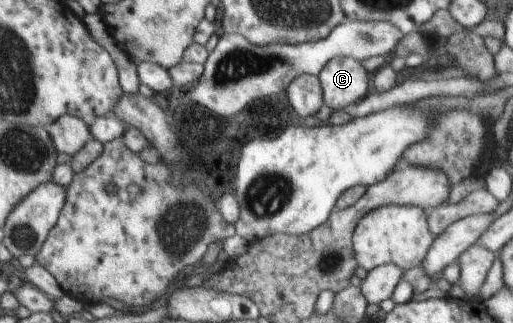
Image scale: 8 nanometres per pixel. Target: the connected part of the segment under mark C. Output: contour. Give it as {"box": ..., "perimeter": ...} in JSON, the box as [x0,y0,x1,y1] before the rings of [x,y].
{"box":[318,57,369,110],"perimeter":[[[336,57],[318,73],[324,104],[342,110],[349,103],[362,100],[369,91],[367,70],[354,57]]]}

